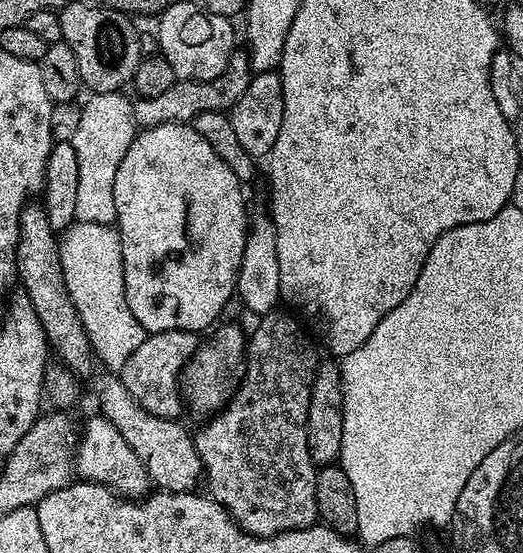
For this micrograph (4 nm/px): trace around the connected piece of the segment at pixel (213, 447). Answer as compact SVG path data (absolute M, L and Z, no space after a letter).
M271 311L257 318L258 326L254 330L249 330L246 343L246 352L244 354L244 364L241 366L240 374L242 378L237 378L236 388L231 392L224 408L213 414L205 422L206 425L199 433L193 434L194 446L200 455L200 463L204 474L204 485L207 485L209 496L213 497L216 503L220 503L229 511L230 516L238 522L238 526L246 533L254 537L271 537L284 531L293 529L303 529L309 525L315 524L319 520L318 504L316 503L316 479L318 478L318 469L315 466L312 455L308 451L308 403L312 395L312 383L314 376L320 364L320 356L314 350L312 342L306 338L304 330L298 326L299 318L291 315L289 312Z

